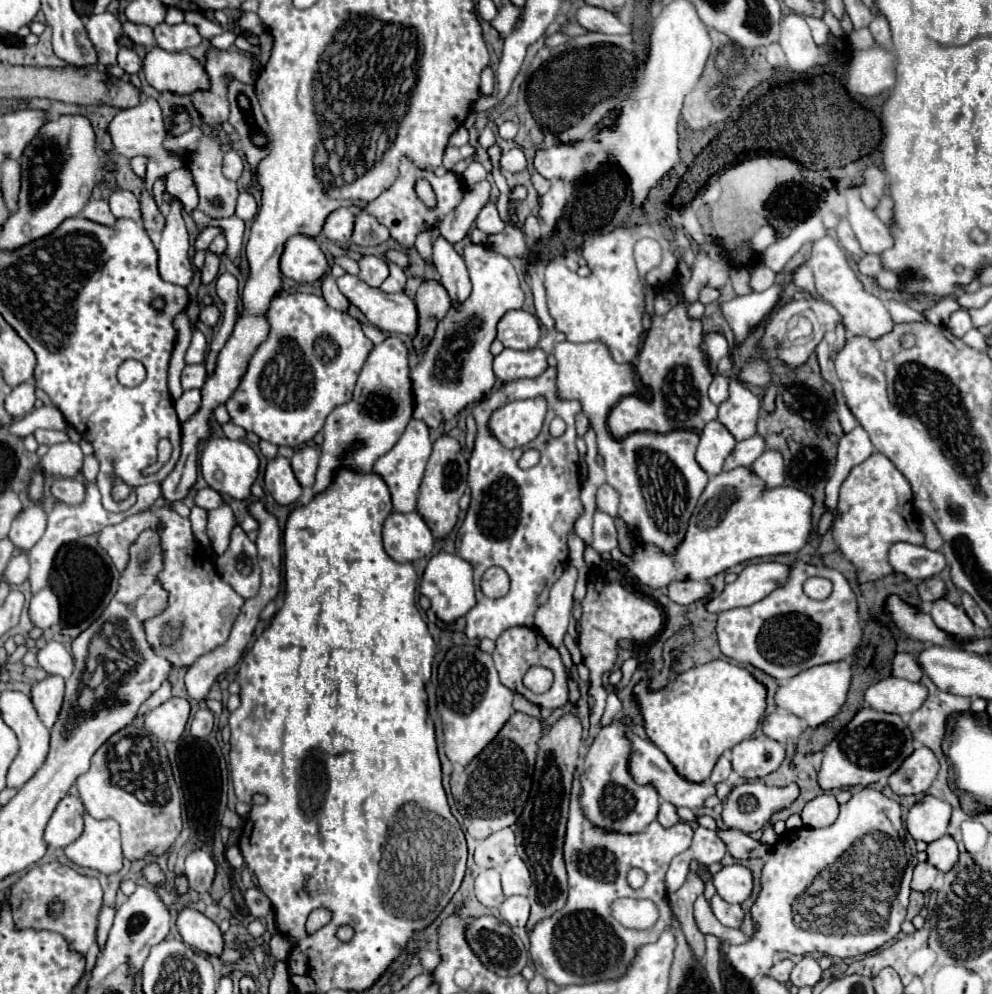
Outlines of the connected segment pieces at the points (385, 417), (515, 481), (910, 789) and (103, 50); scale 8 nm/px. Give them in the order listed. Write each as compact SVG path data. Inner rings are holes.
M386 337L384 343L374 347L358 377L352 401L336 407L326 419L322 429L322 457L312 487L314 495L326 491L340 469L370 473L376 459L394 447L404 433L406 423L412 419L412 389L408 373L408 351L400 339Z
M548 367L534 379L516 379L494 389L484 401L472 407L472 415L478 425L478 435L470 451L468 487L472 491L472 503L466 513L466 523L460 527L456 553L474 567L474 585L478 603L466 615L466 637L480 641L484 637L498 639L504 629L516 625L534 625L536 609L548 599L548 591L568 565L568 535L576 519L584 513L580 501L580 475L578 475L578 449L574 419L580 413L578 401L562 401L556 397L556 367ZM544 397L548 413L542 433L520 449L506 449L490 431L488 423L492 413L510 401ZM554 417L566 421L566 433L560 439L552 439L548 425ZM526 449L540 451L540 463L530 469L520 469L518 459ZM498 565L512 581L512 587L502 599L488 599L480 591L482 573Z
M918 747L902 761L898 771L890 775L888 785L896 795L918 795L932 785L938 769L940 765L934 753L928 747Z
M104 11L100 15L92 13L86 21L86 31L96 47L98 61L104 65L116 63L116 53L120 47L118 37L122 33L122 23L118 21L118 17L110 11Z

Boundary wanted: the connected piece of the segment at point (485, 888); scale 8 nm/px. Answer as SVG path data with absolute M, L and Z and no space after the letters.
M486 869L476 877L476 897L486 907L498 907L506 899L500 887L500 873L496 869Z

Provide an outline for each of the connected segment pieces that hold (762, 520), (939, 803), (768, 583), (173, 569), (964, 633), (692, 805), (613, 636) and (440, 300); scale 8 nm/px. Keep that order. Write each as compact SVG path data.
M746 467L722 471L710 477L690 517L686 537L674 551L664 553L658 545L640 543L634 547L632 555L614 549L612 559L650 589L668 587L672 581L706 581L754 557L800 551L810 541L810 509L812 497L800 489L764 489L764 483Z
M926 795L922 801L914 803L908 813L908 819L906 819L908 833L916 841L932 843L946 833L950 813L952 813L952 807L946 801Z
M764 561L744 567L738 579L724 587L724 591L706 603L706 611L722 613L736 607L752 605L764 599L772 589L782 585L788 577L788 567L776 561Z
M158 507L154 511L144 511L144 513L126 517L122 523L102 529L98 535L98 541L108 551L118 571L122 571L128 561L128 545L138 537L140 531L144 531L146 527L158 527L158 525L164 527L160 531L160 537L166 551L166 557L164 557L166 567L160 573L160 581L164 589L168 589L170 599L168 599L168 609L162 615L152 617L144 623L146 639L152 645L154 653L160 657L166 657L174 667L190 667L200 655L226 643L232 631L232 625L240 615L244 599L218 577L210 561L198 555L198 543L192 535L190 521L180 517L170 507Z
M942 597L942 599L938 599L938 601L932 603L930 615L932 615L934 623L940 629L944 629L946 633L950 633L958 641L968 641L968 639L972 639L976 635L976 625L966 615L966 611L962 607L952 605L946 597Z
M626 731L626 737L628 737L630 745L632 745L632 753L630 753L630 761L628 761L628 771L630 771L632 779L634 779L638 785L650 785L650 783L652 783L662 801L668 801L668 803L672 803L672 805L676 805L676 807L682 805L682 807L688 807L688 809L698 809L698 807L704 805L704 799L706 799L706 797L714 795L714 785L712 785L710 781L690 783L690 781L682 779L682 777L674 771L674 767L672 767L670 761L666 759L666 755L664 755L656 745L652 745L650 741L640 739L638 735L634 735L634 733L630 733L630 731Z
M590 579L588 593L582 601L582 631L578 647L584 657L584 665L590 669L590 691L588 691L588 703L590 703L590 737L584 741L584 747L588 747L596 733L600 731L600 717L604 713L606 705L606 691L602 689L602 673L612 671L612 665L616 661L616 643L620 639L632 639L632 641L648 641L662 629L664 617L660 607L642 595L626 591L616 581L602 581L602 579Z
M424 281L414 297L418 309L418 331L412 339L412 349L422 355L424 349L434 339L438 323L444 319L452 303L448 301L446 289L436 281Z

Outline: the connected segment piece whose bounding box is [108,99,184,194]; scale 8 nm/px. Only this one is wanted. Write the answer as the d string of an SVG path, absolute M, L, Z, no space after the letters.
M144 99L140 105L130 107L130 109L122 109L110 123L110 137L114 143L114 151L124 155L124 157L136 157L136 155L146 155L148 161L148 171L146 171L146 187L152 194L152 183L156 177L166 177L170 171L180 169L184 163L178 155L168 153L162 147L162 141L166 137L166 127L162 121L162 111L158 109L158 103L154 99Z

